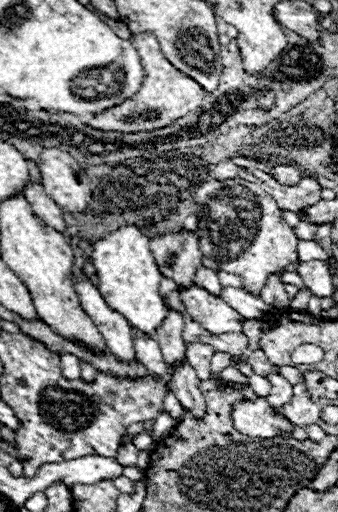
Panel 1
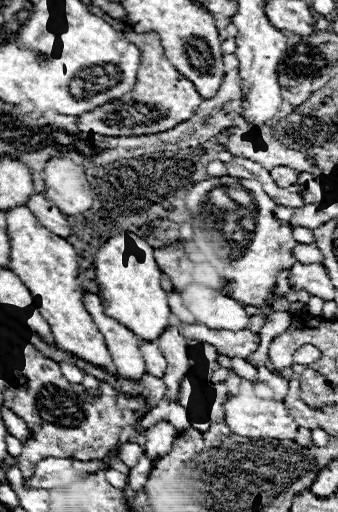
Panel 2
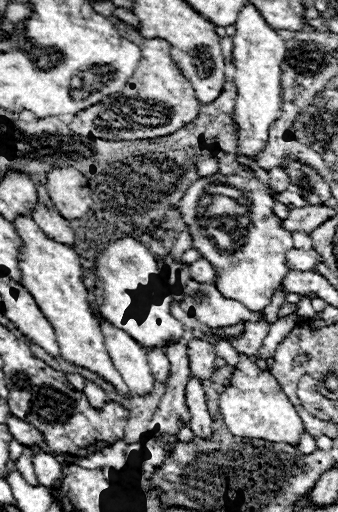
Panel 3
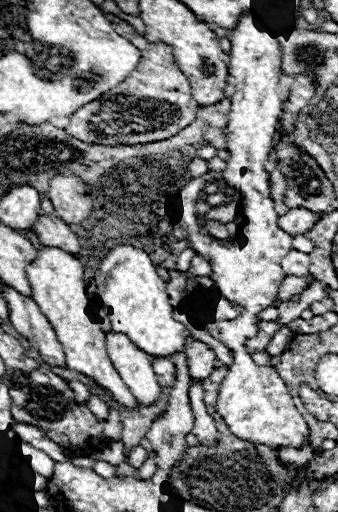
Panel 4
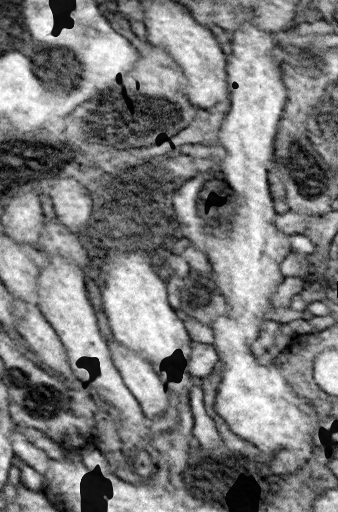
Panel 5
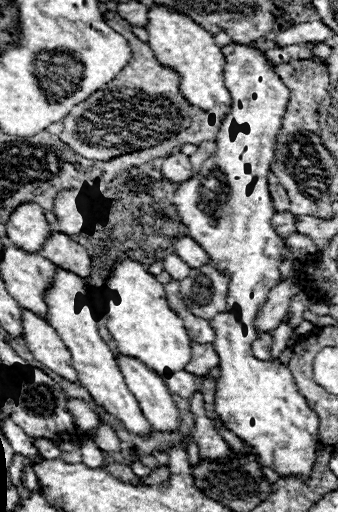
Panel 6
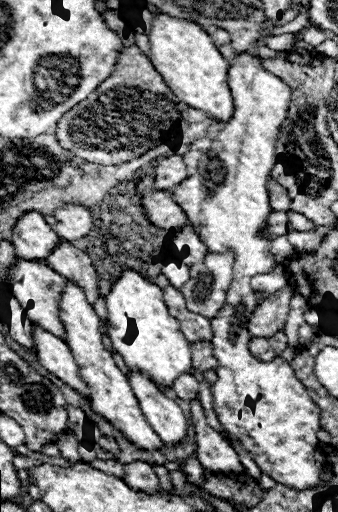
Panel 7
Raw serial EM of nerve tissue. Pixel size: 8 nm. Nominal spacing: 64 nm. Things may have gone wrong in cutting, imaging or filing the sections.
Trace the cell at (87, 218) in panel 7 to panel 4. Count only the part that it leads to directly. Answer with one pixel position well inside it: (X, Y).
(72, 198)

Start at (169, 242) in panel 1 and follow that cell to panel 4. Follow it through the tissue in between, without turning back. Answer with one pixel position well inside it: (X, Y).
(176, 286)

